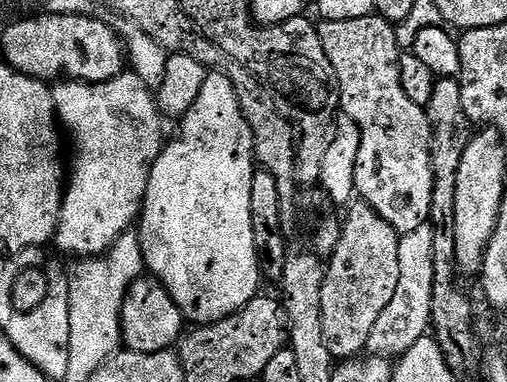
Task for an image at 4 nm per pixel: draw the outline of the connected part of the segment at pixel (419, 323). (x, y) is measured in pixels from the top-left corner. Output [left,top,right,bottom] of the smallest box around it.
[367,222,435,357]

